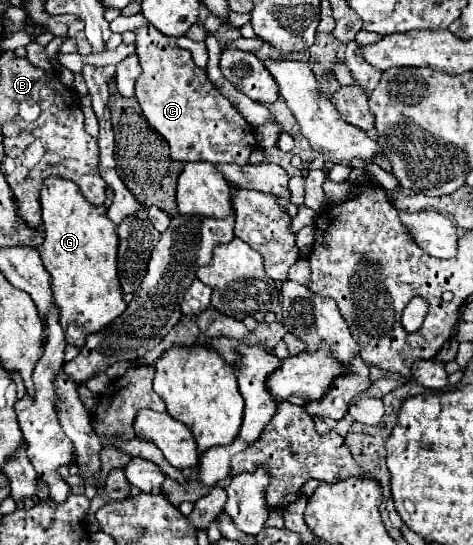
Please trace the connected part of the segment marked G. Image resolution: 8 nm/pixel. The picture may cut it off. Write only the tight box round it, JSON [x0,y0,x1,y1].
[41,176,127,346]

